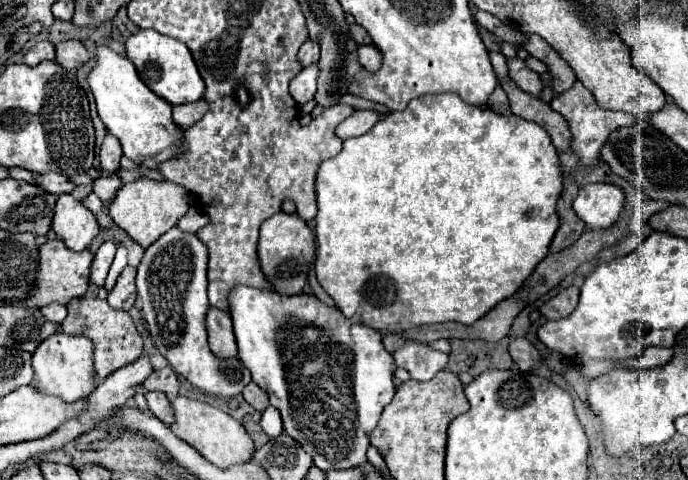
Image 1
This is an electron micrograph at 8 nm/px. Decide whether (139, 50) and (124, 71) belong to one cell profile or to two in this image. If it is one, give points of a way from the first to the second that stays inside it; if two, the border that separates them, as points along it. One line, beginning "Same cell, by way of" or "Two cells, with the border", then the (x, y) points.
Two cells, with the border (126, 55), (135, 65), (141, 80), (159, 98), (166, 100), (172, 106)

